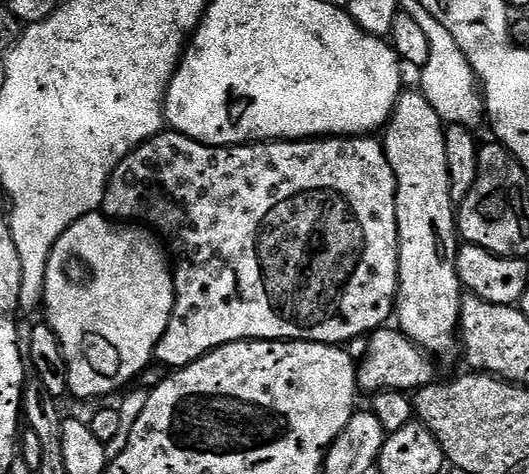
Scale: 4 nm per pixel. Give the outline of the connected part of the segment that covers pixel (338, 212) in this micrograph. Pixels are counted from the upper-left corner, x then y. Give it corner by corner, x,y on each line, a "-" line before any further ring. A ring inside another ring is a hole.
163,131
163,132
161,132
161,133
159,133
159,134
158,134
158,136
156,136
156,137
153,137
153,139
151,139
151,141
143,141
143,142
142,142
142,144
141,144
141,145
139,145
139,146
137,146
137,147
135,147
135,148
134,148
134,150
133,150
133,151
131,151
131,153
129,153
129,155
128,155
128,156
126,156
126,157
125,157
125,158
124,158
124,160
123,160
123,161
122,161
122,162
120,162
120,163
119,163
119,164
118,164
118,166
117,166
117,167
116,167
116,171
115,171
115,172
114,172
114,173
113,173
113,174
112,174
112,176
110,176
110,182
109,182
109,183
108,183
108,187
107,187
107,188
106,188
106,194
105,194
105,195
104,195
104,199
103,199
103,200
102,200
102,208
101,208
101,212
102,212
102,213
103,213
103,214
105,214
105,216
107,216
107,217
109,217
109,218
111,218
111,219
113,219
113,220
115,220
115,221
117,221
117,222
119,222
119,223
137,223
137,224
138,224
138,225
139,225
139,226
142,226
142,227
145,227
145,228
147,228
147,229
149,229
149,230
151,230
151,231
153,231
153,232
154,232
154,233
155,233
155,234
157,234
157,236
158,236
158,237
159,237
159,238
161,238
161,240
162,240
162,241
163,241
163,242
164,242
164,245
165,245
165,248
166,248
166,249
167,249
167,250
168,250
168,253
169,253
169,256
170,256
170,257
171,257
171,258
172,258
172,272
173,272
173,275
174,275
174,306
173,306
173,307
172,307
172,315
171,315
171,316
170,316
170,318
169,318
169,319
168,319
168,327
167,327
167,328
166,328
166,330
165,330
165,331
164,331
164,335
163,335
163,336
162,336
162,338
161,338
161,339
160,339
160,343
159,343
159,344
158,344
158,346
157,346
157,347
155,347
155,348
154,348
154,356
155,356
155,358
156,358
156,361
157,361
157,364
159,364
159,363
160,363
160,364
162,364
162,365
167,365
167,367
168,367
168,368
167,368
167,370
170,370
170,371
173,371
173,370
175,370
175,369
182,369
182,368
184,368
184,366
186,366
186,365
191,365
191,363
193,363
193,362
194,362
194,361
198,361
198,360
200,360
200,358
201,358
201,357
203,357
203,355
205,355
205,353
211,353
211,352
212,352
212,350
213,350
213,349
219,349
219,347
220,347
220,346
221,346
221,345
227,345
227,344
228,344
228,343
232,343
232,342
233,342
233,341
315,341
315,342
316,342
316,343
324,343
324,344
325,344
325,345
336,345
336,346
341,346
341,345
342,345
342,344
343,344
343,343
346,343
346,342
342,342
342,341
354,341
354,340
356,340
356,339
357,339
357,337
362,337
362,336
363,336
363,337
362,337
362,338
365,338
365,337
366,337
366,336
367,336
367,335
369,335
369,334
371,334
371,333
373,333
373,332
374,332
374,330
375,330
375,329
381,329
381,328
383,328
383,326
385,326
385,325
386,325
386,324
387,324
387,322
389,322
389,321
386,321
386,320
388,320
388,319
389,319
389,317
390,317
390,320
391,320
391,317
392,317
392,314
393,314
393,313
394,313
394,312
395,312
395,309
396,309
396,298
397,298
397,295
398,295
398,224
397,224
397,223
396,223
396,175
395,175
395,174
394,174
394,172
393,172
393,171
392,171
392,167
391,167
391,166
390,166
390,164
389,164
389,163
388,163
388,159
387,159
387,158
386,158
386,151
385,151
385,149
383,149
383,147
382,147
382,143
381,143
381,140
378,140
378,139
375,139
375,141
373,141
373,140
374,140
374,139
375,139
375,138
374,138
374,137
373,137
373,136
370,136
370,135
359,135
359,136
357,136
357,137
324,137
324,138
321,138
321,139
307,139
307,140
304,140
304,141
267,141
267,142
265,142
265,143
247,143
247,144
244,144
244,145
228,145
228,146
225,146
225,147
219,147
219,146
216,146
216,145
206,145
206,144
204,144
204,142
202,142
202,141
193,141
193,140
192,140
192,139
191,139
191,137
185,137
185,136
184,136
184,135
183,135
183,133
176,133
176,132
173,132
173,131

